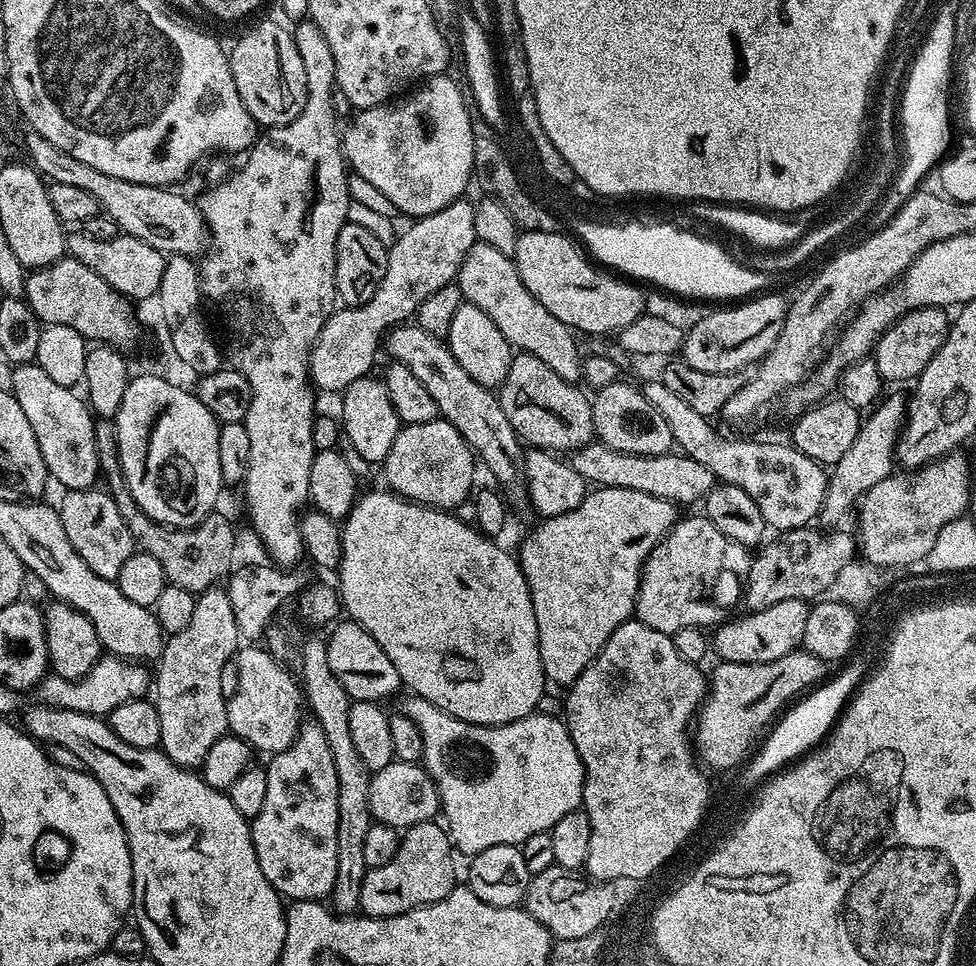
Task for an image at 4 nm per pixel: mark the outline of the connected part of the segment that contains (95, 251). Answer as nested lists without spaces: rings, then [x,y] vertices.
[[[72,230],[66,236],[66,252],[71,259],[82,262],[82,266],[90,266],[102,282],[106,282],[116,292],[122,293],[133,302],[148,300],[160,291],[162,274],[166,263],[165,253],[154,250],[154,246],[146,246],[133,236],[118,235],[109,240],[94,238],[83,230]]]

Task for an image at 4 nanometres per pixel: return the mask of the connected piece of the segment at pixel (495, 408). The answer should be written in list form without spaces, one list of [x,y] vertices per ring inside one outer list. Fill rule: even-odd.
[[[414,322],[397,324],[391,329],[386,336],[386,352],[387,348],[395,363],[410,366],[410,370],[417,375],[418,382],[422,382],[422,386],[426,386],[429,391],[430,398],[434,398],[440,416],[458,429],[464,441],[472,447],[479,463],[483,467],[485,464],[489,474],[497,480],[495,483],[512,488],[506,492],[511,511],[529,511],[528,489],[521,486],[526,452],[514,426],[510,426],[510,418],[506,418],[506,410],[502,410],[499,395],[493,389],[474,382],[474,378],[470,378],[470,374],[458,366],[458,358],[454,358],[447,343],[434,334],[426,334],[426,330]],[[519,484],[520,488],[516,488]]]

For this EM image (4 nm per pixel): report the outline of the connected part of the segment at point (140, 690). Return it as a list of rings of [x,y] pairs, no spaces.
[[[104,654],[81,680],[67,680],[55,674],[45,675],[38,685],[39,699],[50,708],[78,710],[104,718],[122,702],[142,700],[149,695],[150,672],[144,668],[147,667],[135,660],[124,660],[120,656]]]

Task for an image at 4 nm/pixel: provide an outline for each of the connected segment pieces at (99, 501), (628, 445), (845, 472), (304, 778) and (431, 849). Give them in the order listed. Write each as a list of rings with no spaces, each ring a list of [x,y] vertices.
[[[99,487],[68,490],[63,493],[58,511],[62,518],[62,526],[66,529],[66,538],[70,538],[70,546],[78,550],[78,558],[98,574],[98,578],[115,580],[134,551],[134,541],[122,514],[118,514],[118,506],[107,491]]]
[[[617,382],[599,389],[591,397],[594,436],[597,441],[626,454],[662,455],[673,447],[670,427],[658,409],[632,384]]]
[[[888,396],[875,405],[873,416],[865,415],[863,417],[860,429],[858,430],[858,438],[854,438],[854,446],[850,446],[850,450],[846,450],[846,454],[842,454],[842,458],[838,458],[838,462],[831,465],[830,475],[828,476],[828,485],[826,486],[824,507],[819,513],[819,523],[828,525],[824,526],[840,526],[844,520],[844,515],[848,511],[855,509],[863,500],[864,496],[874,486],[878,486],[878,482],[882,482],[886,477],[893,475],[894,461],[896,460],[896,443],[900,437],[900,430],[904,427],[904,417],[906,415],[905,397]]]
[[[304,722],[292,745],[275,753],[269,760],[272,761],[266,764],[266,803],[250,822],[258,866],[262,866],[262,874],[266,874],[281,897],[289,901],[323,901],[331,897],[338,874],[338,774],[334,774],[330,742],[326,742],[326,734],[322,734],[320,724]]]
[[[427,820],[421,824],[416,824],[413,828],[407,829],[401,835],[398,854],[386,862],[386,866],[370,868],[364,876],[364,881],[360,887],[359,911],[365,916],[393,916],[402,914],[406,910],[414,910],[423,904],[438,902],[450,894],[450,890],[457,887],[456,864],[452,861],[454,849],[452,841],[448,839],[447,831],[443,827],[439,828],[439,823]]]

